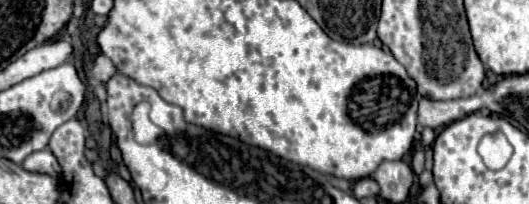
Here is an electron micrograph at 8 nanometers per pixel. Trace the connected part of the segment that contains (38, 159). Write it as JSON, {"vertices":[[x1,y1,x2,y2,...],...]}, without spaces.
{"vertices":[[49,150,33,152,31,156,25,158,21,168,27,170,27,172,41,172,41,174,49,174,49,176,55,176,55,178,59,176,59,164]]}

